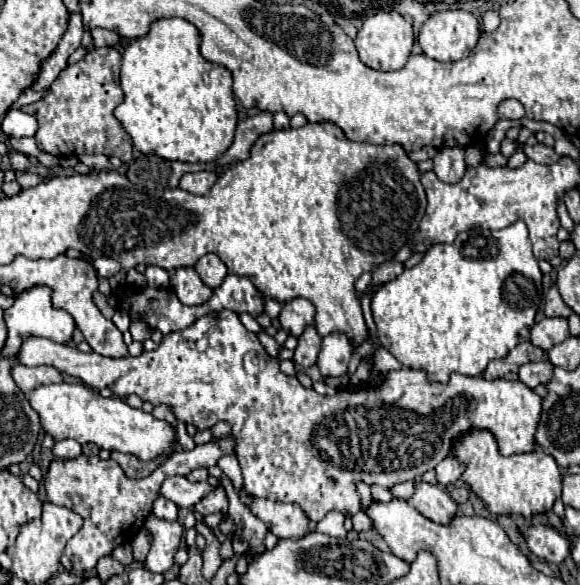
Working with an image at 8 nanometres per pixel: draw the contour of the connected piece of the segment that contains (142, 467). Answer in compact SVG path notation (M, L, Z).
M112 452L112 458L120 464L120 468L124 470L124 474L128 478L146 478L158 468L158 464L162 464L166 460L164 456L158 456L152 462L140 462L136 456L128 456L122 452Z

